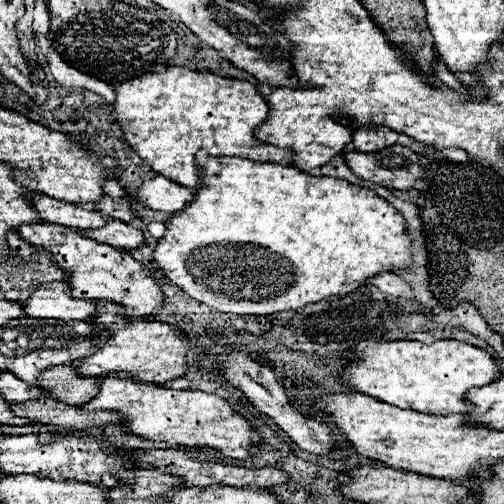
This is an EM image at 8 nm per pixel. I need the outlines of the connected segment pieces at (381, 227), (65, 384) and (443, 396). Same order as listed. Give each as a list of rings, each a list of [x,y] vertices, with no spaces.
[[[204,152],[196,156],[196,164],[202,168],[202,182],[200,188],[194,194],[192,204],[174,214],[172,220],[168,222],[168,232],[166,236],[158,242],[154,250],[154,260],[158,266],[164,270],[164,274],[178,284],[184,292],[188,292],[194,300],[200,300],[208,304],[214,310],[220,312],[232,312],[232,314],[274,314],[282,310],[300,310],[306,304],[320,302],[328,296],[344,296],[350,294],[358,288],[366,286],[366,280],[384,274],[384,272],[394,272],[400,268],[410,268],[414,264],[412,260],[412,236],[406,230],[406,220],[404,216],[384,198],[380,198],[374,190],[362,188],[356,184],[350,184],[340,178],[330,178],[330,176],[310,176],[308,172],[302,172],[294,166],[286,164],[272,164],[272,162],[254,162],[254,160],[244,160],[244,158],[210,158]]]
[[[52,366],[40,376],[38,386],[50,390],[50,396],[56,400],[64,400],[72,406],[82,406],[92,400],[92,396],[96,396],[100,380],[104,378],[106,376],[76,376],[72,366]]]
[[[364,340],[356,346],[356,358],[352,364],[342,372],[342,380],[362,394],[374,396],[398,408],[436,416],[458,412],[468,414],[472,408],[466,400],[468,390],[472,386],[490,384],[496,378],[500,378],[500,366],[494,356],[490,356],[484,348],[458,340],[436,340],[430,344],[408,340]]]

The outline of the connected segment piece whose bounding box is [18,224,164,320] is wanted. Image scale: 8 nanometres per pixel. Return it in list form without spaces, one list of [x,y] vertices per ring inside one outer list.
[[[32,224],[20,226],[18,234],[34,246],[42,246],[46,252],[52,254],[52,262],[58,264],[62,270],[70,272],[70,286],[74,298],[86,300],[114,300],[128,308],[128,314],[136,320],[148,320],[152,312],[164,306],[164,292],[156,284],[150,270],[132,258],[128,250],[100,244],[94,238],[86,238],[82,232],[74,228],[60,228],[60,224]]]

